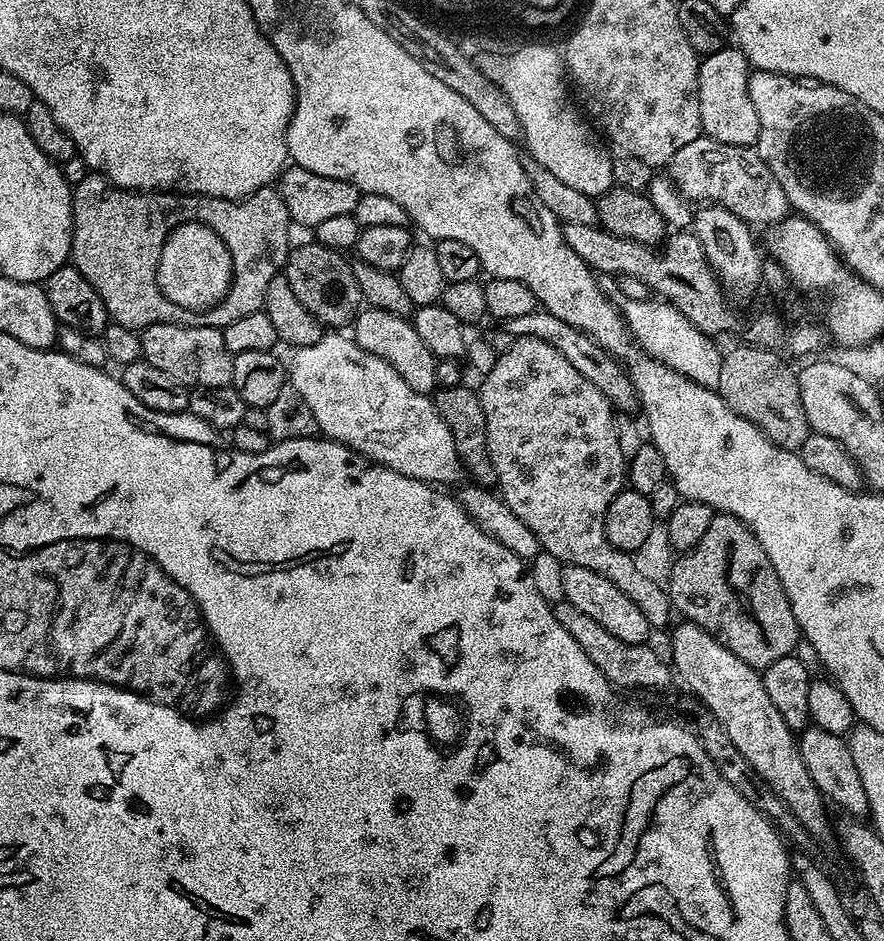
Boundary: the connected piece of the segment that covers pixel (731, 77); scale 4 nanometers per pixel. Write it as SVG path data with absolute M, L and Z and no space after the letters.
M725 46L701 59L698 70L698 110L702 118L703 135L730 146L747 148L755 145L760 123L758 110L754 110L754 102L750 102L749 71L748 59L736 46Z

